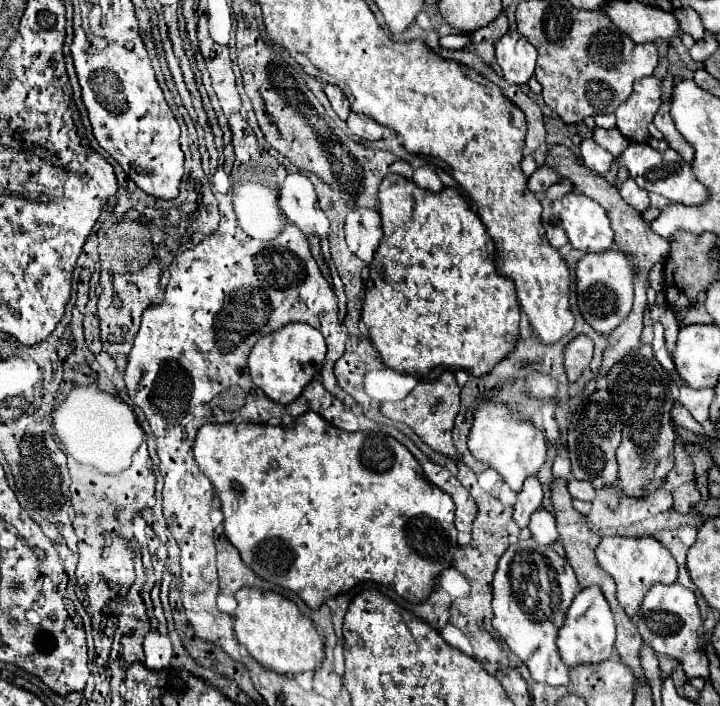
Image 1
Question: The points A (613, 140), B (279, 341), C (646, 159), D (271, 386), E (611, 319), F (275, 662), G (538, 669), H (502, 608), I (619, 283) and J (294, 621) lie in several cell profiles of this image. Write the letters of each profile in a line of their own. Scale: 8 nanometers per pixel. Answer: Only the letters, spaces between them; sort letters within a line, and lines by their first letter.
A
B D
C
E I
F J
G H

